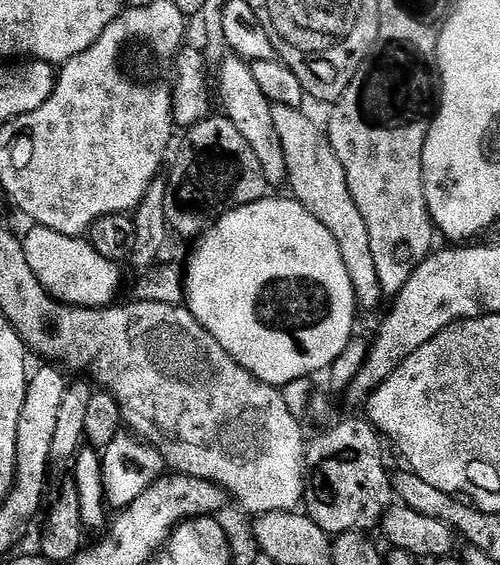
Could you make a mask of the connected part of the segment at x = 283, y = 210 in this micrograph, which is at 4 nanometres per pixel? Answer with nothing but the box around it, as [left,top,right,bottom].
[184,195,358,387]

